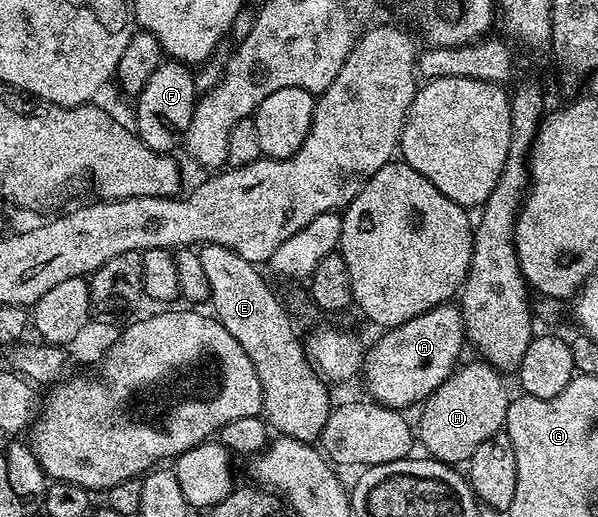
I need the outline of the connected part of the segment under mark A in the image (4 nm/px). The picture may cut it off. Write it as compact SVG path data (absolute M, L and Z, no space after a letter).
M451 302L439 303L434 309L414 317L397 327L389 327L383 332L384 335L377 341L373 347L367 348L364 356L364 366L362 368L362 380L364 387L369 391L367 393L373 400L382 406L393 407L397 409L415 408L423 404L429 395L446 381L457 366L456 358L460 355L460 350L466 347L466 336L464 333L464 318L460 316L459 306Z

